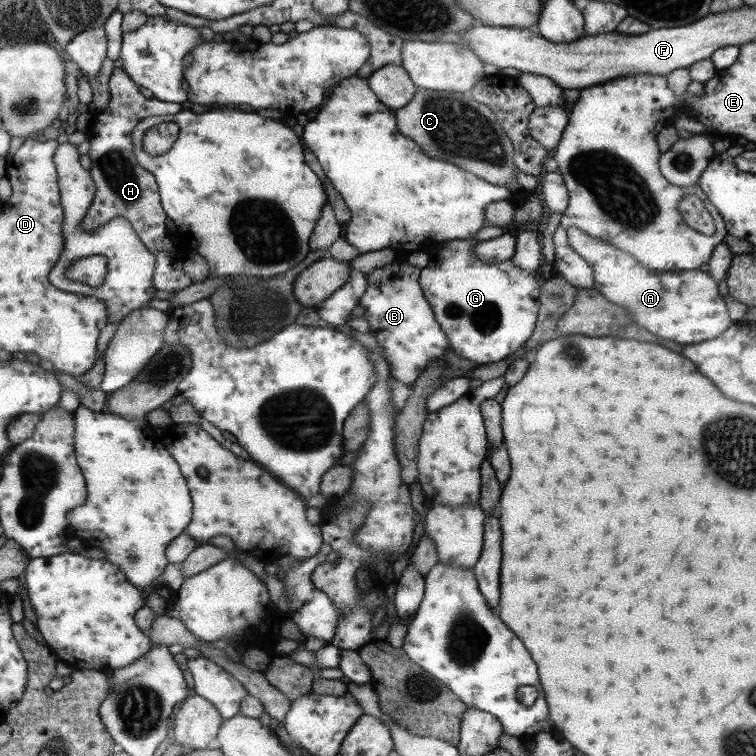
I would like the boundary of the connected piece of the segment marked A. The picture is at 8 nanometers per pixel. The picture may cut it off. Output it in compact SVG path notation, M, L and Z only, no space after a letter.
M570 226L568 238L572 248L593 268L594 289L606 300L622 306L630 318L648 332L678 344L693 345L720 337L734 324L725 297L718 292L718 282L706 269L676 273L650 270L633 255L612 246L610 242L592 238L576 226Z

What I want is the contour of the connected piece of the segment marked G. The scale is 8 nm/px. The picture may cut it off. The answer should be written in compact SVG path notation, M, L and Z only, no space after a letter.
M474 238L468 240L450 240L435 246L431 251L431 265L421 269L419 283L426 300L433 307L437 321L441 323L446 338L449 339L450 349L460 358L488 364L504 360L512 354L518 353L518 348L532 336L532 330L537 323L538 296L540 286L536 280L536 272L526 272L514 266L511 260L483 264L473 254L474 247L478 245Z

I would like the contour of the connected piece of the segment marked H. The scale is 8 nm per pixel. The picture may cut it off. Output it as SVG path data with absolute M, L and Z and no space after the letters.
M117 63L108 86L110 88L109 102L102 110L93 112L92 122L87 132L90 140L90 151L87 155L92 159L90 174L93 175L97 193L86 216L80 222L80 229L94 231L117 216L128 219L141 241L156 256L157 272L154 273L154 288L168 290L168 292L185 289L194 283L193 279L183 267L182 248L174 245L174 230L162 208L157 180L152 171L147 171L138 165L132 139L134 128L144 118L176 114L183 109L182 105L162 102L154 97L146 98L140 92L137 83Z

